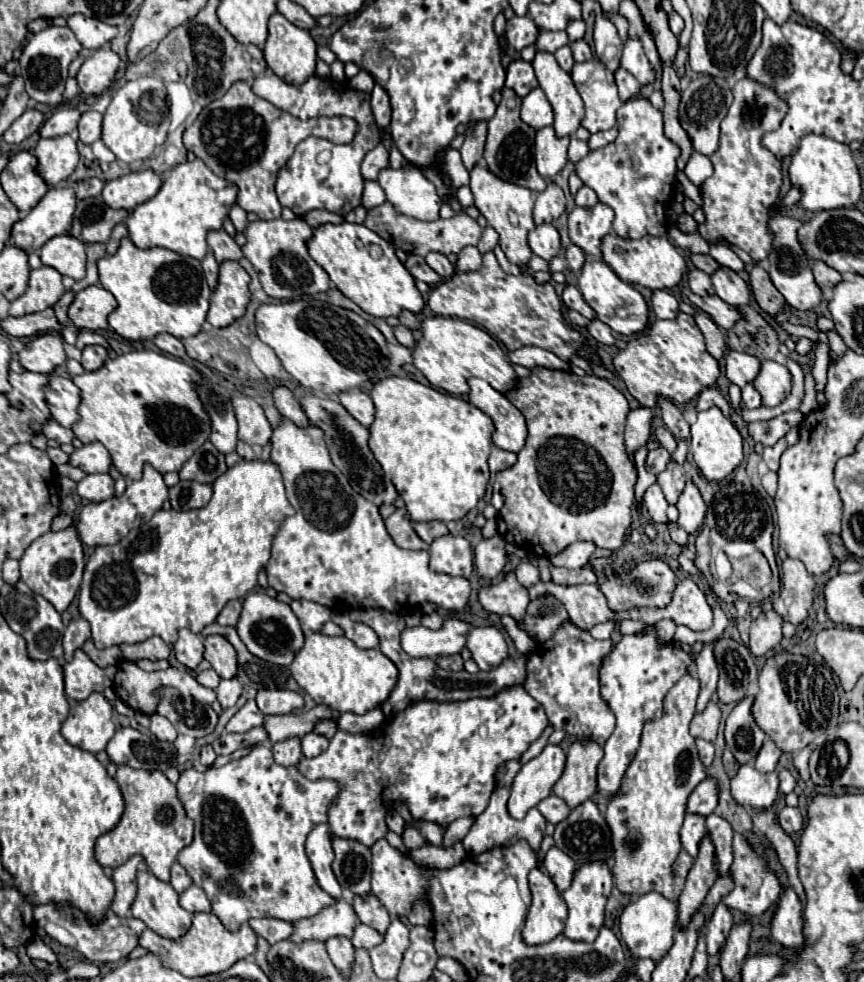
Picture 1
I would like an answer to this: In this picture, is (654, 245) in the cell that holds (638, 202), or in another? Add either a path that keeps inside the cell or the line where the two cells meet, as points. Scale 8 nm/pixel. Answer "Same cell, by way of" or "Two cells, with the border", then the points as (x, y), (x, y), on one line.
Two cells, with the border (613, 233), (616, 236), (619, 236), (620, 238), (628, 240), (639, 240), (642, 239), (642, 236), (647, 235), (669, 237)

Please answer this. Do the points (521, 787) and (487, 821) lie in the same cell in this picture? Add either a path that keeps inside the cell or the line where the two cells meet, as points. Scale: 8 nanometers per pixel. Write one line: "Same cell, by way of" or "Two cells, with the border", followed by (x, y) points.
Two cells, with the border (509, 788), (510, 797), (507, 807), (512, 818), (522, 820), (530, 808), (536, 807)

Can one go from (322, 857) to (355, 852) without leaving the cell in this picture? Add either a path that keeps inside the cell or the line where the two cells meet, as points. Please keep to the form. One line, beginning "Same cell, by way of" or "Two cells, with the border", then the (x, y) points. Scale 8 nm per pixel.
Two cells, with the border (333, 837), (332, 848), (335, 854), (335, 858), (332, 864), (332, 868), (334, 874), (336, 875), (336, 880), (338, 880), (340, 886), (345, 891)

